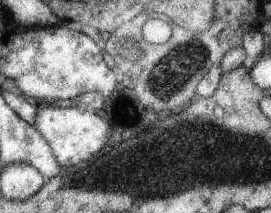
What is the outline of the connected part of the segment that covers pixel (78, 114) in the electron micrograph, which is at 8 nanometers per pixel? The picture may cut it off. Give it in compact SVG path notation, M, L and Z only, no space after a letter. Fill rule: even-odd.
M48 104L44 109L39 108L35 115L34 127L49 142L55 158L63 168L88 161L96 151L102 149L110 135L110 127L102 117L94 115L94 112L80 111L77 106L62 108Z

